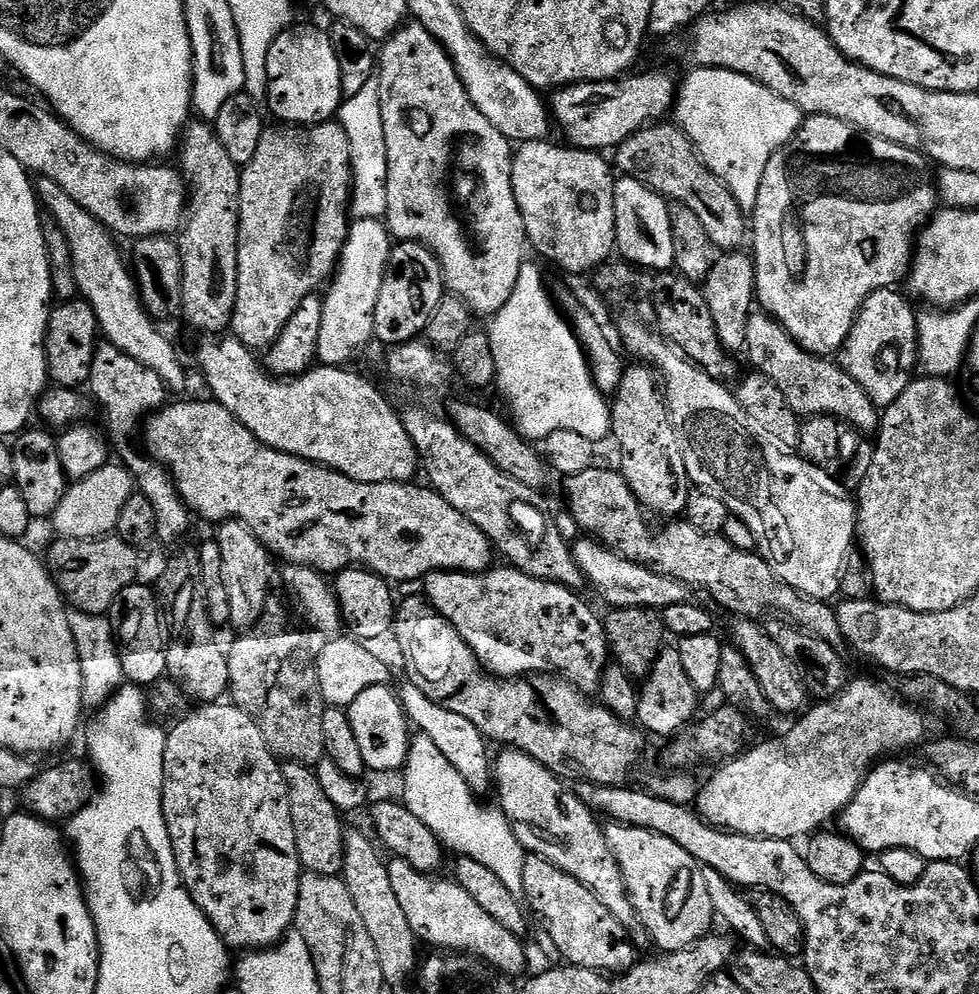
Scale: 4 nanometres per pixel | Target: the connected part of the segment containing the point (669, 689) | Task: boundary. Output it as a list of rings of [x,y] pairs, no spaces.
[[[668,646],[661,651],[656,664],[648,673],[643,684],[639,689],[637,719],[639,727],[645,733],[653,732],[656,736],[672,738],[697,719],[702,696],[692,684],[689,675],[686,674],[686,666],[682,664],[679,647]]]

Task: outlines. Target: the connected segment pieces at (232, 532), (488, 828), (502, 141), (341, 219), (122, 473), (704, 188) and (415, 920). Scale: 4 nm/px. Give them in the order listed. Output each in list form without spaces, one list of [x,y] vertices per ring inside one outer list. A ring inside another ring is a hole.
[[[226,520],[219,525],[219,528],[220,533],[214,536],[214,542],[222,550],[222,578],[226,582],[226,594],[230,597],[230,624],[231,627],[236,627],[236,630],[248,630],[263,614],[264,607],[269,602],[268,587],[272,584],[272,563],[274,560],[262,541],[242,521]]]
[[[416,734],[411,737],[408,746],[408,761],[405,762],[404,796],[402,803],[414,814],[414,818],[422,818],[422,822],[440,839],[449,853],[456,856],[474,858],[474,862],[482,862],[498,879],[514,894],[514,898],[524,900],[524,882],[522,870],[526,853],[518,842],[512,829],[512,823],[499,807],[487,808],[478,799],[458,772],[446,760],[445,755],[431,742],[430,738]]]
[[[408,22],[396,33],[383,41],[378,52],[378,79],[380,82],[380,105],[382,106],[382,130],[386,138],[386,223],[388,231],[397,241],[423,244],[436,255],[436,261],[444,271],[444,282],[447,291],[453,296],[460,296],[477,317],[491,318],[510,302],[510,294],[514,294],[514,286],[518,283],[518,274],[526,262],[524,255],[529,255],[530,245],[526,226],[522,222],[522,210],[518,210],[518,202],[514,198],[512,185],[513,141],[508,140],[498,130],[498,126],[490,123],[490,118],[470,102],[470,94],[466,94],[466,86],[462,86],[462,78],[458,78],[458,70],[454,70],[454,62],[446,54],[446,50],[436,41],[434,34],[417,22]]]
[[[283,122],[265,127],[262,142],[258,142],[258,151],[249,164],[243,165],[240,174],[240,225],[238,226],[238,298],[234,302],[234,314],[230,325],[230,332],[237,340],[253,350],[267,350],[282,334],[286,322],[302,306],[307,296],[317,291],[320,283],[327,281],[335,273],[340,263],[340,252],[348,237],[350,227],[350,205],[352,202],[352,155],[350,154],[350,138],[346,138],[346,130],[338,122],[323,124],[285,124]]]
[[[109,462],[84,480],[77,480],[64,493],[58,510],[50,518],[56,527],[55,535],[66,540],[96,540],[115,533],[122,506],[134,495],[132,475],[119,462]]]
[[[653,122],[626,138],[626,142],[615,149],[615,167],[623,175],[635,176],[647,188],[653,188],[658,195],[669,201],[690,206],[690,210],[698,214],[702,226],[706,226],[706,234],[710,234],[717,250],[743,249],[750,236],[745,209],[740,207],[728,187],[704,165],[692,139],[675,123],[664,123],[668,122]]]
[[[395,858],[387,861],[390,883],[402,910],[406,913],[406,922],[414,930],[417,941],[433,944],[436,950],[451,950],[456,954],[467,954],[477,960],[483,960],[490,968],[504,973],[509,978],[517,978],[528,964],[524,953],[525,941],[510,934],[499,922],[494,922],[478,902],[455,879],[439,880],[436,874],[419,872],[410,866],[410,862]]]

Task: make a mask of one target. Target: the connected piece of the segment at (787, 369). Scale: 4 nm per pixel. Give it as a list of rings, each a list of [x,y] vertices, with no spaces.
[[[753,311],[746,326],[743,351],[748,352],[751,367],[766,374],[766,378],[770,378],[770,382],[776,383],[778,390],[782,390],[786,402],[790,402],[790,410],[794,410],[797,416],[835,416],[845,425],[879,429],[882,412],[876,407],[870,394],[866,394],[866,390],[862,390],[862,386],[858,386],[858,382],[854,382],[854,378],[850,378],[850,374],[846,374],[846,370],[835,359],[813,356],[811,352],[798,346],[798,342],[790,338],[788,331],[767,312]]]

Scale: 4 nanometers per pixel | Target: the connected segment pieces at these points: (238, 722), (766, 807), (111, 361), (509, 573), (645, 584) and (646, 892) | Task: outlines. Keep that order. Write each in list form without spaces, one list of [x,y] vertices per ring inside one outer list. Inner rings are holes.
[[[213,702],[197,707],[197,709],[197,712],[190,713],[185,720],[178,721],[173,726],[172,732],[170,728],[164,751],[164,817],[176,865],[180,871],[180,880],[184,883],[184,888],[190,894],[190,898],[194,898],[202,914],[206,914],[206,918],[212,923],[214,930],[223,938],[229,949],[271,948],[273,944],[280,943],[293,927],[298,906],[298,886],[302,875],[298,850],[294,842],[294,818],[290,818],[290,798],[284,781],[284,769],[281,761],[273,756],[266,746],[266,738],[262,738],[262,730],[258,730],[256,723],[241,708],[231,702]]]
[[[853,679],[839,695],[816,702],[812,709],[809,707],[799,717],[801,720],[785,736],[776,736],[761,744],[753,743],[743,754],[721,763],[715,769],[717,772],[712,781],[699,789],[700,815],[716,828],[775,840],[796,842],[799,836],[807,838],[821,831],[827,825],[824,823],[835,821],[858,794],[877,762],[900,754],[903,748],[912,748],[916,743],[919,745],[929,735],[923,716],[925,713],[899,691],[896,692],[891,692],[876,680]]]
[[[107,342],[96,345],[96,353],[92,358],[90,366],[90,378],[87,387],[92,388],[98,403],[104,407],[108,415],[107,435],[111,443],[124,448],[132,440],[132,435],[137,435],[138,425],[153,412],[159,412],[170,400],[170,389],[150,370],[150,366],[142,366],[142,362],[134,362],[130,354],[122,354],[118,346]],[[137,423],[137,424],[136,424]]]
[[[511,566],[493,567],[486,572],[432,572],[425,576],[422,581],[423,595],[429,604],[436,609],[438,614],[442,614],[442,618],[446,618],[454,626],[454,630],[458,630],[458,634],[462,634],[462,638],[466,642],[466,646],[470,646],[470,650],[474,650],[474,654],[478,658],[481,668],[485,673],[499,676],[501,678],[515,678],[518,676],[530,676],[541,672],[550,672],[559,674],[566,680],[572,681],[581,692],[589,694],[595,693],[600,687],[600,680],[603,678],[603,672],[610,663],[610,649],[608,647],[608,636],[604,633],[603,619],[583,600],[579,591],[556,584],[550,580],[539,580],[530,577],[519,569]]]
[[[583,538],[573,543],[572,554],[580,567],[585,581],[596,587],[598,595],[602,596],[608,606],[612,608],[650,608],[662,610],[666,606],[674,606],[675,603],[686,602],[690,599],[690,589],[681,580],[672,576],[663,576],[661,572],[655,572],[645,564],[635,564],[625,556],[613,552],[611,548],[605,548],[595,538]]]
[[[615,822],[604,828],[604,837],[608,839],[610,850],[616,855],[616,861],[620,863],[632,905],[641,924],[644,925],[644,931],[648,933],[651,943],[656,943],[660,947],[661,953],[681,952],[709,935],[711,928],[708,927],[711,926],[712,920],[714,921],[714,913],[704,881],[705,869],[693,856],[686,854],[686,850],[682,850],[678,842],[670,842],[670,838],[654,834],[650,830],[632,828],[628,824]]]

